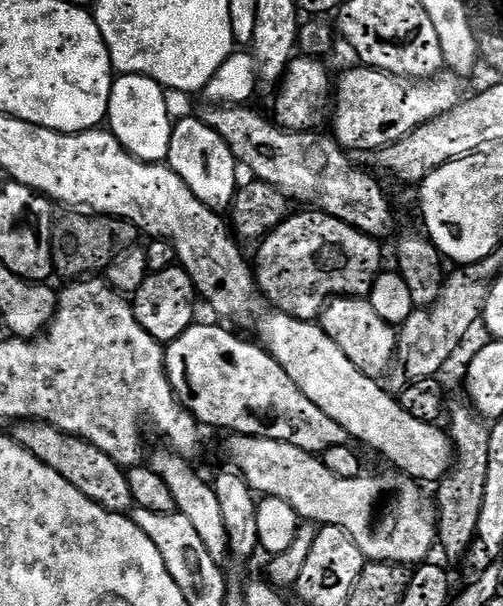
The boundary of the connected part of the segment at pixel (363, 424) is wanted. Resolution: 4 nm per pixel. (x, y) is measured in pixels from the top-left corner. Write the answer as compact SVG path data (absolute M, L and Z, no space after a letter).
M273 307L266 308L256 319L256 329L261 338L261 344L266 352L273 355L284 367L290 378L301 389L312 403L316 404L330 419L336 419L344 427L347 436L362 441L374 447L393 464L395 470L406 473L414 480L425 484L437 484L451 470L456 459L456 450L449 434L435 422L420 420L408 412L399 398L384 391L377 378L364 375L362 371L341 350L340 346L323 331L317 322L298 320L294 316L281 312Z

